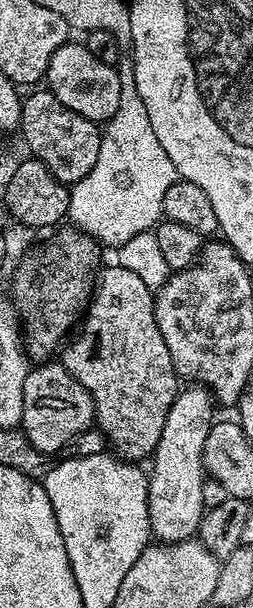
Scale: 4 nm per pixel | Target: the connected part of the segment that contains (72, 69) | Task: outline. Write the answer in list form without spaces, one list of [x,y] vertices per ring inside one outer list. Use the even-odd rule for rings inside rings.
[[[68,40],[57,52],[53,52],[53,60],[49,60],[49,68],[45,79],[52,94],[65,104],[77,116],[85,116],[96,124],[106,124],[117,112],[117,104],[121,104],[121,80],[115,66],[101,64],[93,52],[82,41]]]

